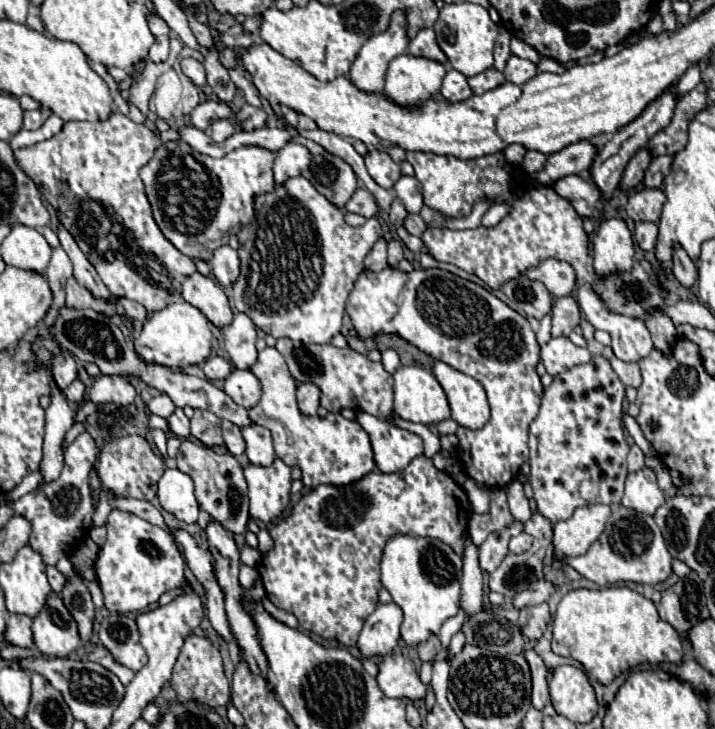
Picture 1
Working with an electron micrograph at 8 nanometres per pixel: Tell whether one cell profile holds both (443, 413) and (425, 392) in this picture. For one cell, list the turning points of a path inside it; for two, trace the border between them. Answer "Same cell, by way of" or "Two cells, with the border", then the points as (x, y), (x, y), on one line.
Same cell, by way of (438, 401)

